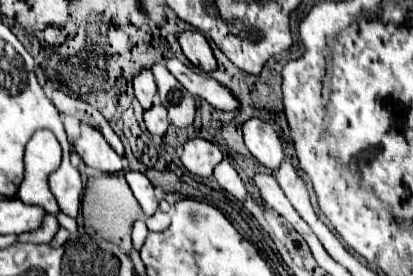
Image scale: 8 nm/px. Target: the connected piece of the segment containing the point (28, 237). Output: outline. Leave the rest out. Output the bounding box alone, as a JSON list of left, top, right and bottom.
[18,213,58,243]

